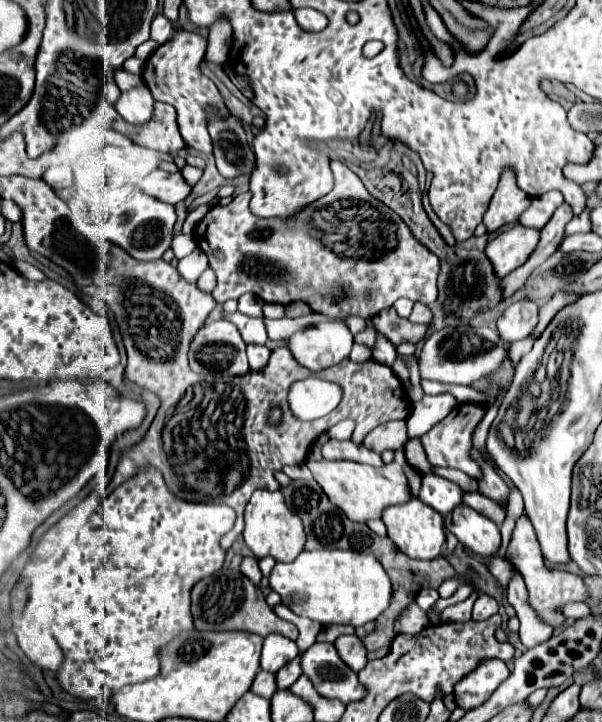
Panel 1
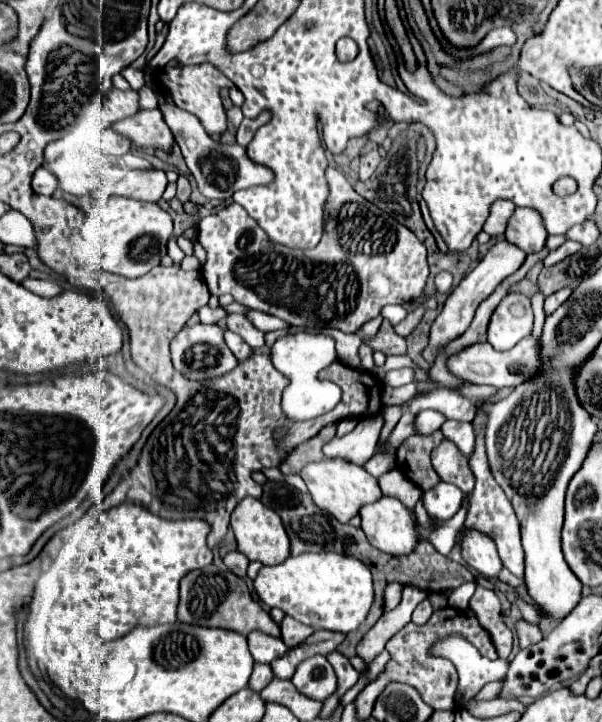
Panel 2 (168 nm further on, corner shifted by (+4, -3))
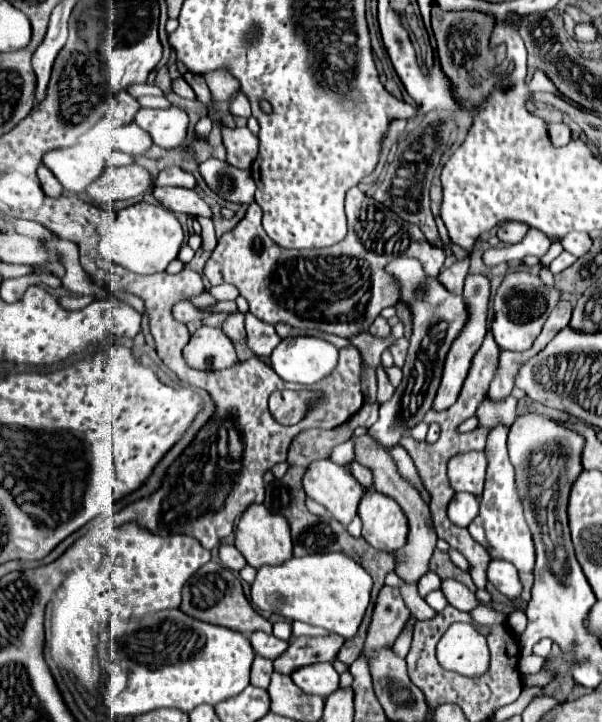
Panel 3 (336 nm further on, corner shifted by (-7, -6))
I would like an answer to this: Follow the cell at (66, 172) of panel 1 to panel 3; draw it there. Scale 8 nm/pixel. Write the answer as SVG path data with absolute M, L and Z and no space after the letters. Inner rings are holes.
M39 167L37 169L37 177L39 177L39 181L41 181L41 189L49 195L49 197L59 197L61 193L63 193L63 187L61 187L61 183L57 181L57 177L47 169L47 167Z

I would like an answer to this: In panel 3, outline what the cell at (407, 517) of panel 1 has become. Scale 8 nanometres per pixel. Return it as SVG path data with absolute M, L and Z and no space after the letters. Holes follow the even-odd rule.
M371 489L359 503L359 517L363 519L363 539L371 547L393 553L407 543L409 521L395 499Z

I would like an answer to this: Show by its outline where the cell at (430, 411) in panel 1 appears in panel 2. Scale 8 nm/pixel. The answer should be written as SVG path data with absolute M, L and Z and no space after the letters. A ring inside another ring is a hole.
M424 410L424 412L420 412L418 418L416 418L416 428L420 430L418 434L432 434L432 432L438 430L444 422L446 422L446 418L444 418L444 416L438 416L438 412Z

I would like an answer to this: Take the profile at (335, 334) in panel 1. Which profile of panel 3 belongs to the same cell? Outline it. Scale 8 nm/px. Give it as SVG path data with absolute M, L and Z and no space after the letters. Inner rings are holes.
M287 337L271 353L275 373L291 383L313 385L337 365L339 349L317 337Z

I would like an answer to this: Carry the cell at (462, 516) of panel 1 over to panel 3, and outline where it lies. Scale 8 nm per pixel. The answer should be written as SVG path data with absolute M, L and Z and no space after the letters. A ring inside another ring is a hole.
M491 559L489 561L487 579L503 595L507 595L509 599L513 599L513 597L517 597L521 593L521 581L519 581L519 575L517 575L515 565L511 565L511 563L503 561L503 559Z

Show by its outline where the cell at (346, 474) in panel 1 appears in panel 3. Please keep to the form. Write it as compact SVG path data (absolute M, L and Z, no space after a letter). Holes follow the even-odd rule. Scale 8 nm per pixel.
M331 459L311 463L303 477L303 487L309 497L329 509L331 515L343 525L353 521L357 505L367 493L367 487L351 475L349 467L337 465Z

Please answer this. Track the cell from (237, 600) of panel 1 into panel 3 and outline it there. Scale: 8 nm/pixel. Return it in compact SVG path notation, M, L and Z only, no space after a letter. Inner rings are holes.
M213 561L203 565L185 583L181 611L187 613L193 619L207 621L207 623L213 623L213 625L223 625L223 627L235 629L239 633L245 633L245 635L251 635L255 631L265 631L265 633L273 631L271 621L265 619L263 615L259 615L253 609L253 605L249 603L249 599L245 597L243 587L241 587L241 579L231 569L227 569L219 563L213 563Z

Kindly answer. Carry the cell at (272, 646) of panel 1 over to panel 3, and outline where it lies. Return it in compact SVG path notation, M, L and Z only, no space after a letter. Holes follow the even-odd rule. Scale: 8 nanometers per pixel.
M257 631L257 633L251 635L251 645L253 645L257 655L273 661L287 651L289 641L283 641L283 639L277 639L275 635L267 635L263 631Z

